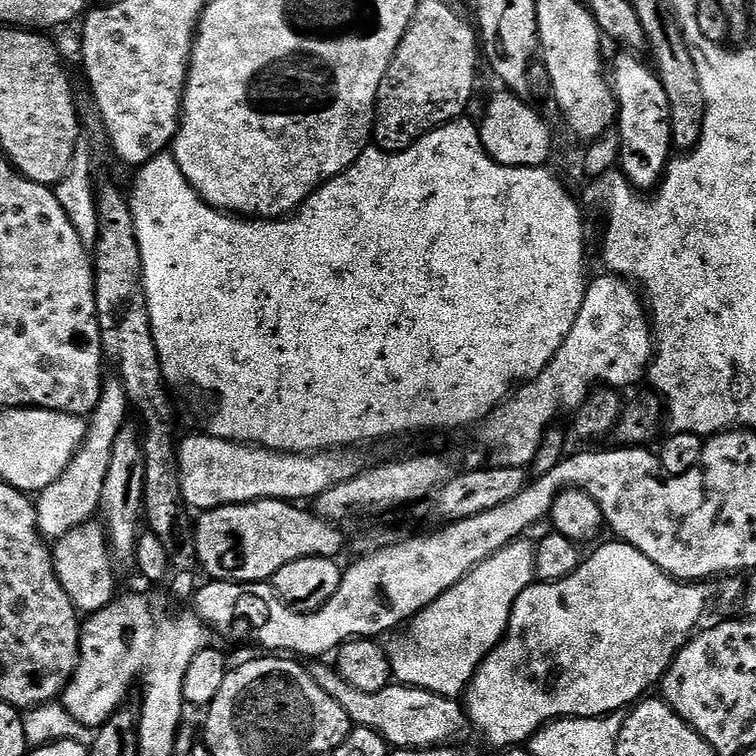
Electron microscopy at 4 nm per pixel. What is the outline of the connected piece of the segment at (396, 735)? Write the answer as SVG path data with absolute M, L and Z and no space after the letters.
M324 662L313 663L310 671L313 678L346 710L346 714L351 718L353 725L361 728L374 730L393 749L396 748L435 748L437 746L448 746L453 743L455 736L460 735L464 726L467 727L468 720L465 709L459 699L450 696L439 696L425 688L410 688L406 684L395 682L388 687L378 690L374 694L366 694L362 690L354 690L345 682L335 667L324 665Z

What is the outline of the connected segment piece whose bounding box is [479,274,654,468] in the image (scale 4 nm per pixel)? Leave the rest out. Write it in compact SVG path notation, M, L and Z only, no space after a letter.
M611 274L603 275L589 283L582 310L578 310L578 318L574 318L574 326L570 334L566 334L566 342L562 342L558 354L554 354L552 361L534 379L519 385L479 425L480 440L492 451L491 463L495 467L528 468L536 460L544 435L553 427L555 420L552 419L559 414L560 407L564 407L568 414L575 413L594 386L625 390L645 377L654 355L654 337L645 301L629 281Z

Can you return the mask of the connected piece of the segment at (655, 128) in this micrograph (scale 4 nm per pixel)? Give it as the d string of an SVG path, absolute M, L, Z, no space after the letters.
M628 50L617 51L616 61L612 68L616 73L610 76L610 87L614 93L614 128L620 138L620 155L618 157L619 171L623 172L628 183L637 190L655 189L664 178L664 170L668 161L673 159L672 135L670 134L670 102L666 99L666 90L656 77L656 69L651 63L643 64L635 60L633 53Z

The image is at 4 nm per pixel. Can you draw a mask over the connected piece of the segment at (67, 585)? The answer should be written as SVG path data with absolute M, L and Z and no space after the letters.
M89 522L67 532L54 544L56 573L70 598L76 611L91 614L111 604L116 592L116 572L112 569L114 557L110 551L105 529L99 523Z

